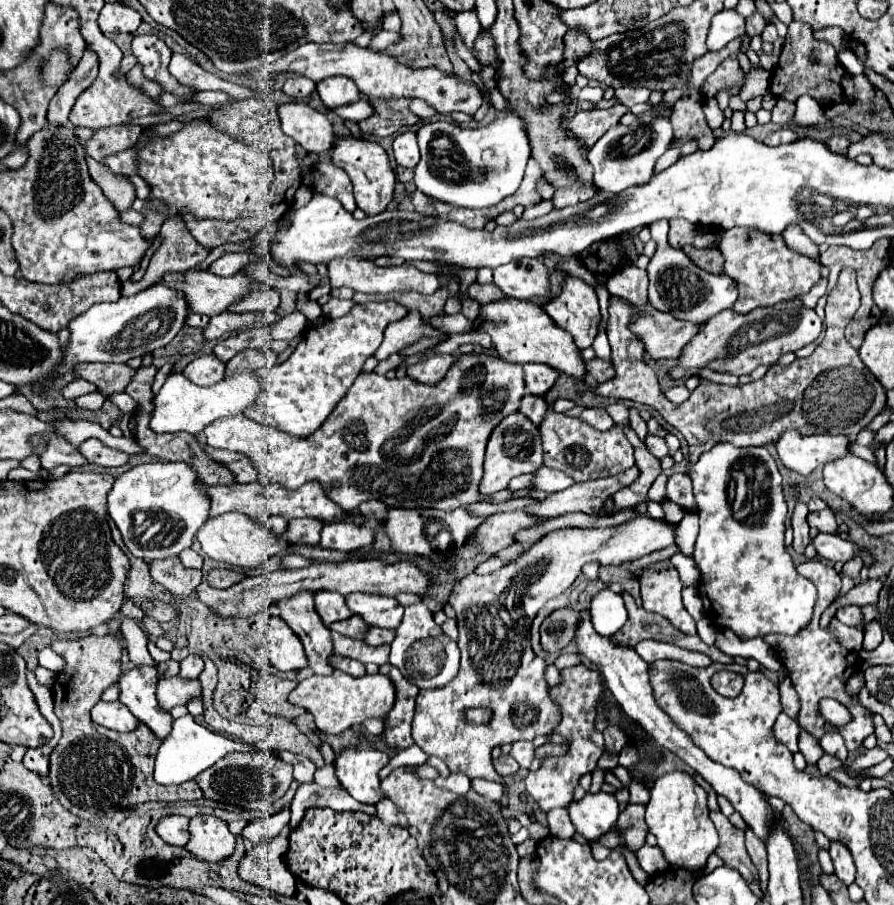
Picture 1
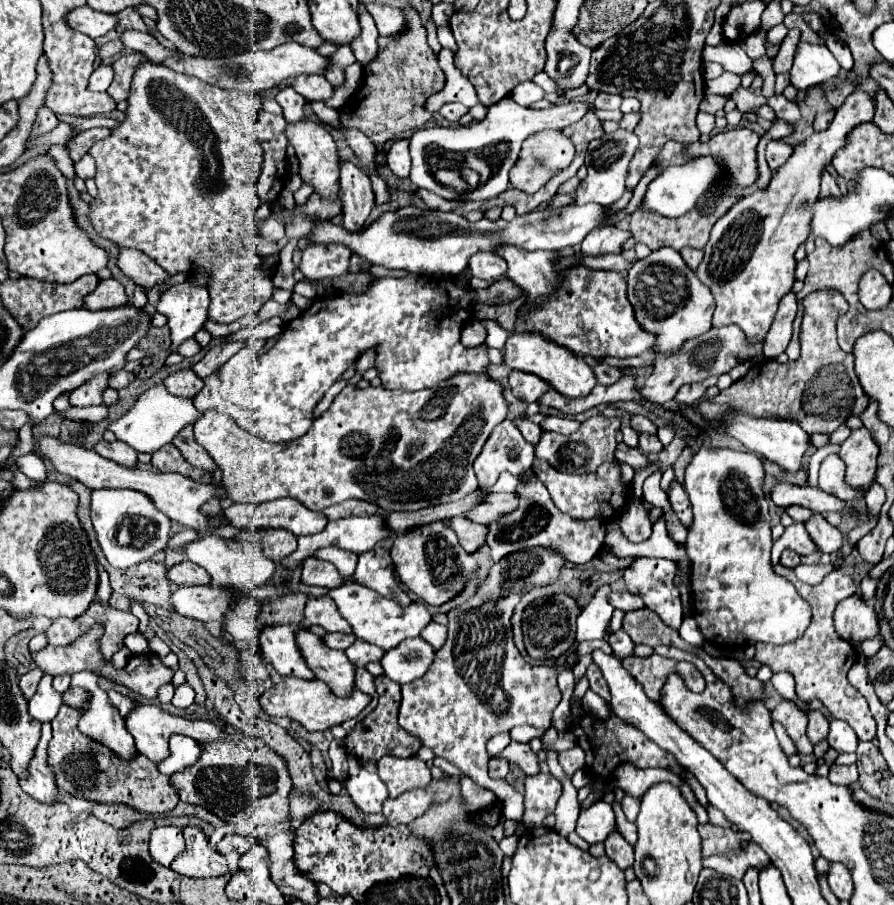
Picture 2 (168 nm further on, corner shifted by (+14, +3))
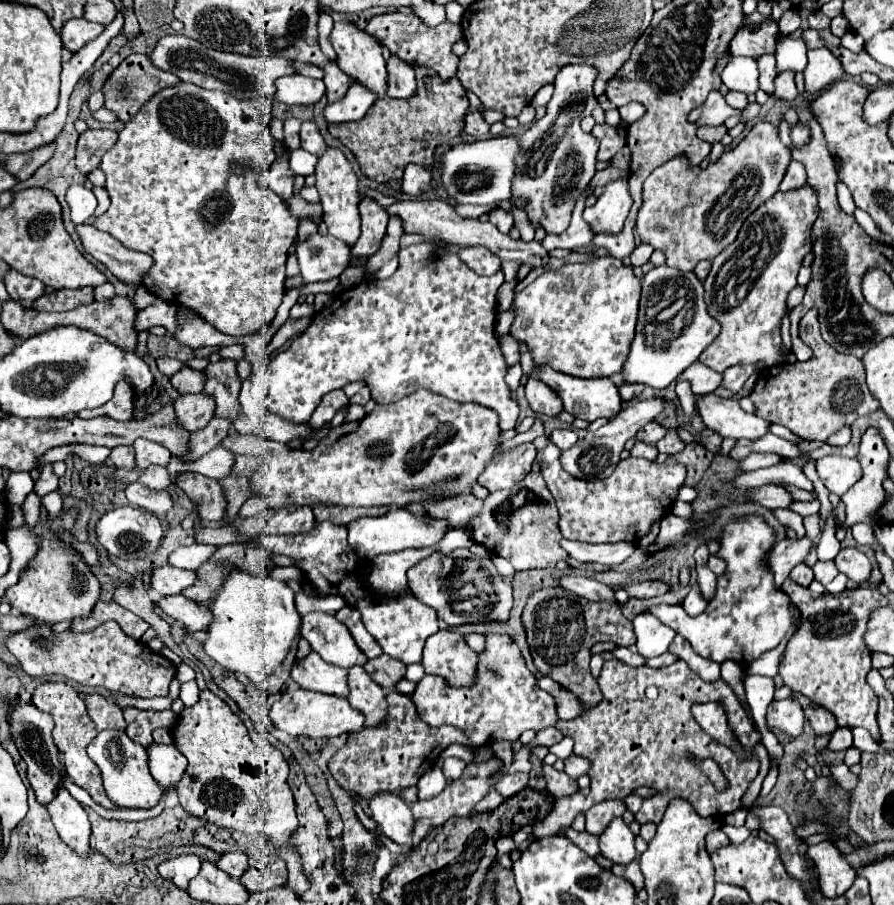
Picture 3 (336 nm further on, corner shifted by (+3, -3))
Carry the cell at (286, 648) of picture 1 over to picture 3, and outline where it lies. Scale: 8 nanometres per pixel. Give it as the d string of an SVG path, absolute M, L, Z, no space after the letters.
M315 650L305 658L295 658L291 666L291 678L303 688L323 694L347 696L347 670L325 662Z

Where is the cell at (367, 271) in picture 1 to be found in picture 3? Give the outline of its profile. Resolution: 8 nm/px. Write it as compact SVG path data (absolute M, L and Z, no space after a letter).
M315 234L311 240L297 244L297 260L305 282L323 282L341 276L351 262L351 248L331 234Z

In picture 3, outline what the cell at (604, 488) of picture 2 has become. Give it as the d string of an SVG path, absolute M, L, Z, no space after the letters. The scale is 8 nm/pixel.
M547 438L547 446L539 450L537 462L541 474L553 494L561 520L559 528L563 538L603 544L603 542L639 542L647 534L651 522L669 514L677 490L683 486L687 470L683 464L655 464L643 458L627 458L617 464L613 474L605 480L585 482L569 476L559 464L559 448Z

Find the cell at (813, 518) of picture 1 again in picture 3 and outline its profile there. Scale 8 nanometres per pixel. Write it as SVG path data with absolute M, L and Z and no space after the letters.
M857 546L841 548L839 554L835 556L835 564L837 564L839 572L847 574L857 584L865 582L871 574L871 562L867 560L867 556Z

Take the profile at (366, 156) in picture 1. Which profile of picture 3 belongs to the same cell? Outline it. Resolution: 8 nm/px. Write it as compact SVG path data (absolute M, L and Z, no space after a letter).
M369 196L361 198L359 212L361 212L361 236L353 244L351 254L353 256L371 256L381 246L389 214L377 200L373 200Z

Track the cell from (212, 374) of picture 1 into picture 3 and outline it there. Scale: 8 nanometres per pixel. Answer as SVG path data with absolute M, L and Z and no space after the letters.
M199 392L199 394L181 394L175 400L177 420L189 432L207 426L213 412L215 412L215 400L209 394L203 394L203 392Z

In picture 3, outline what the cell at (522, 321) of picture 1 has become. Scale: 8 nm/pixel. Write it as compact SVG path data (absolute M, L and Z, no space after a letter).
M535 366L533 374L561 396L563 408L571 412L575 418L593 422L597 418L613 418L621 410L621 398L617 386L609 378L571 378L567 374L559 374L557 370L551 370L549 366Z

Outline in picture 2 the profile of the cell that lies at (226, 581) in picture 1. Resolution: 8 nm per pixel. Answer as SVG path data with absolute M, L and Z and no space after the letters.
M184 560L176 566L172 566L166 572L166 578L168 578L170 584L176 584L176 586L198 586L198 584L210 582L208 572L200 566L196 566L194 562L190 562L190 560Z

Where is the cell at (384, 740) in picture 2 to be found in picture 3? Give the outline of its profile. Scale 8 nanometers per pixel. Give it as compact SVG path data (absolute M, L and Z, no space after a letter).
M387 694L389 714L375 728L363 728L361 732L349 734L347 744L331 758L329 770L333 778L351 794L371 798L373 794L387 790L399 794L401 788L413 786L419 778L437 762L439 754L451 744L467 742L465 734L453 726L431 728L415 712L415 704L407 694Z

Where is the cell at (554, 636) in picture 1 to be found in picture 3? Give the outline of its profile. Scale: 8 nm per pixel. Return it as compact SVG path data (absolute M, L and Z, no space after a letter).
M541 588L529 596L523 610L523 624L527 630L527 642L531 656L541 674L551 676L563 686L589 686L589 688L569 688L585 704L585 710L593 708L603 696L589 672L589 648L595 642L615 642L617 646L635 644L635 634L631 620L627 620L617 602L591 602L571 594L563 588Z

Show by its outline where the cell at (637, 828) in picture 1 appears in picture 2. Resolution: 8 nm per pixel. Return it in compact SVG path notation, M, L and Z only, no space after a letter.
M614 832L612 838L608 838L604 842L604 846L606 846L606 856L612 862L616 862L622 870L632 866L632 862L634 862L634 848L618 832Z

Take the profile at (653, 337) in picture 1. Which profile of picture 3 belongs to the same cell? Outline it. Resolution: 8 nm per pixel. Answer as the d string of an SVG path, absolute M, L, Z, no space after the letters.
M605 256L593 264L565 264L561 270L541 274L533 284L519 292L519 296L513 302L517 316L509 334L517 340L523 340L529 346L535 364L549 364L551 368L577 378L611 376L623 370L623 362L631 352L639 296L641 278L633 274L631 266L625 266L617 258Z

